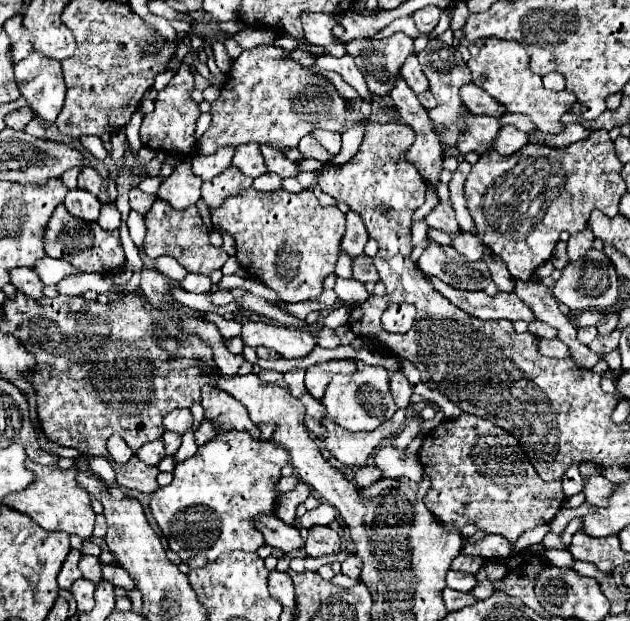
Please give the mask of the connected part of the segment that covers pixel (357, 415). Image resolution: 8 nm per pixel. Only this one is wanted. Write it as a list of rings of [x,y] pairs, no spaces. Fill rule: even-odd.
[[[363,367],[353,375],[335,375],[333,381],[329,383],[325,397],[323,397],[323,405],[327,407],[327,417],[333,417],[343,429],[347,431],[373,431],[377,429],[383,421],[391,419],[393,413],[397,411],[397,405],[391,397],[391,389],[389,389],[389,373],[383,367]]]

